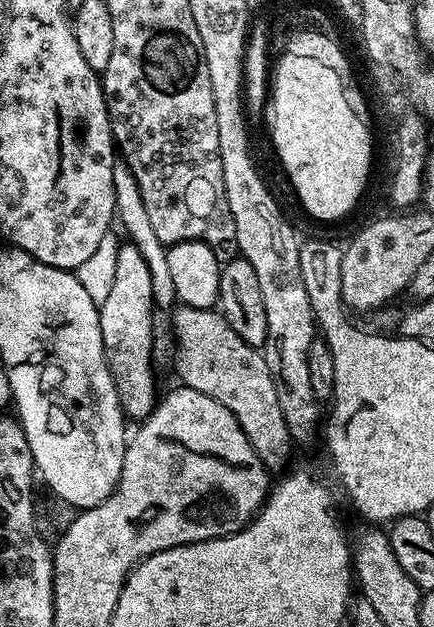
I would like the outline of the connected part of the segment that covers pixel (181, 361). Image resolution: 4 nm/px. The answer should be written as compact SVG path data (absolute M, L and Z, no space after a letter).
M178 306L172 314L172 336L175 344L173 360L175 359L175 369L180 377L178 380L184 386L213 397L233 412L268 474L275 477L282 476L290 468L293 440L288 426L285 425L284 414L277 398L275 379L269 372L269 365L262 350L244 342L229 325L222 312L214 308L201 310L196 307Z

